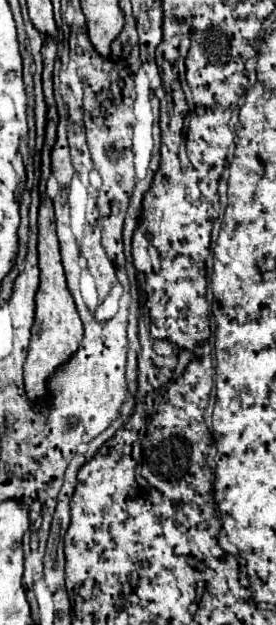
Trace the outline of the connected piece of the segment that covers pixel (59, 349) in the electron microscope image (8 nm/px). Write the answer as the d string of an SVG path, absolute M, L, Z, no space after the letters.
M42 154L42 168L40 168L40 208L38 208L38 268L40 268L40 286L36 292L36 312L34 324L30 328L30 348L28 358L24 362L24 384L30 400L44 400L46 398L46 378L56 370L58 364L66 362L74 350L78 350L84 330L82 320L78 316L74 298L66 286L64 268L60 260L60 246L56 236L56 222L54 222L54 206L46 194L46 180L50 176L50 154Z

